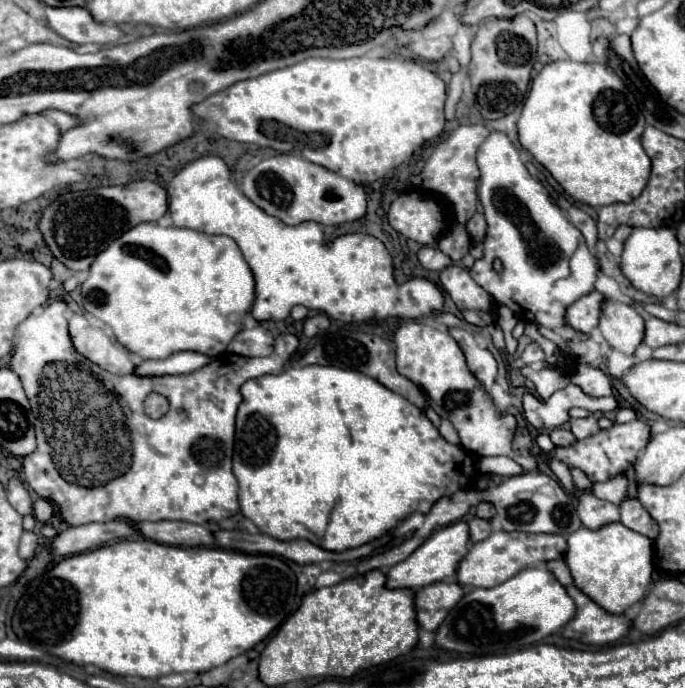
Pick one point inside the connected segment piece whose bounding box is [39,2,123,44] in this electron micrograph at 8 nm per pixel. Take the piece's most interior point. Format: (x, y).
(76, 24)

